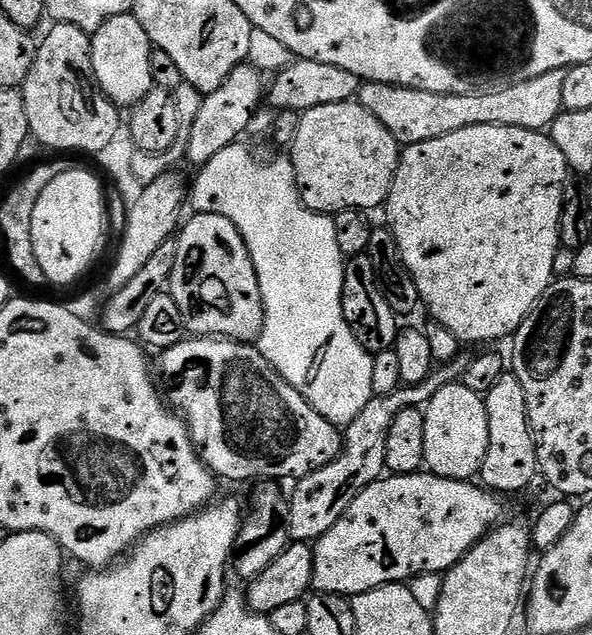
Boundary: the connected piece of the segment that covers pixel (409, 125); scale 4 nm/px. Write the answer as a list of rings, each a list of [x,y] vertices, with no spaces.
[[[562,69],[545,71],[545,75],[537,75],[537,79],[486,93],[434,93],[404,85],[363,81],[357,103],[365,107],[365,111],[369,111],[369,115],[373,115],[373,119],[377,119],[377,123],[381,123],[381,127],[385,127],[385,131],[389,131],[389,135],[393,135],[400,146],[406,147],[478,125],[546,130],[564,112],[561,99],[563,84],[565,72]]]

